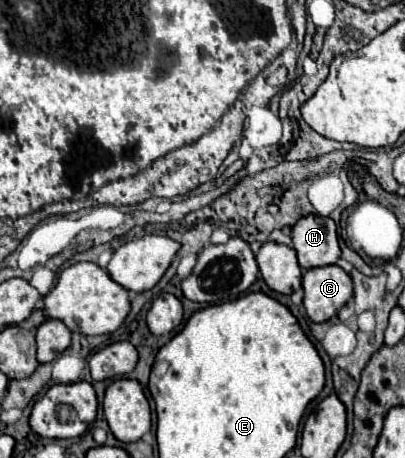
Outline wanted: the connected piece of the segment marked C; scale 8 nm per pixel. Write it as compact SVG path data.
M336 264L304 272L304 308L314 322L326 322L352 298L352 278Z

